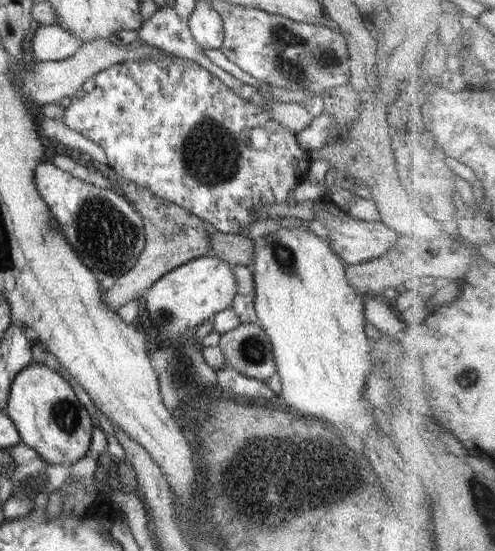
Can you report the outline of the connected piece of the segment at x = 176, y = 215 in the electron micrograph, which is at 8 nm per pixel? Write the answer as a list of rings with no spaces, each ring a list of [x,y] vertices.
[[[122,177],[121,180],[123,183],[115,182],[118,184],[117,191],[132,203],[142,216],[145,249],[140,253],[134,267],[117,277],[114,285],[102,293],[102,302],[116,311],[128,301],[141,299],[154,282],[162,279],[172,269],[195,258],[207,256],[207,252],[211,249],[210,235],[214,230],[206,221],[192,215],[187,209],[154,195],[150,189],[138,187]]]

